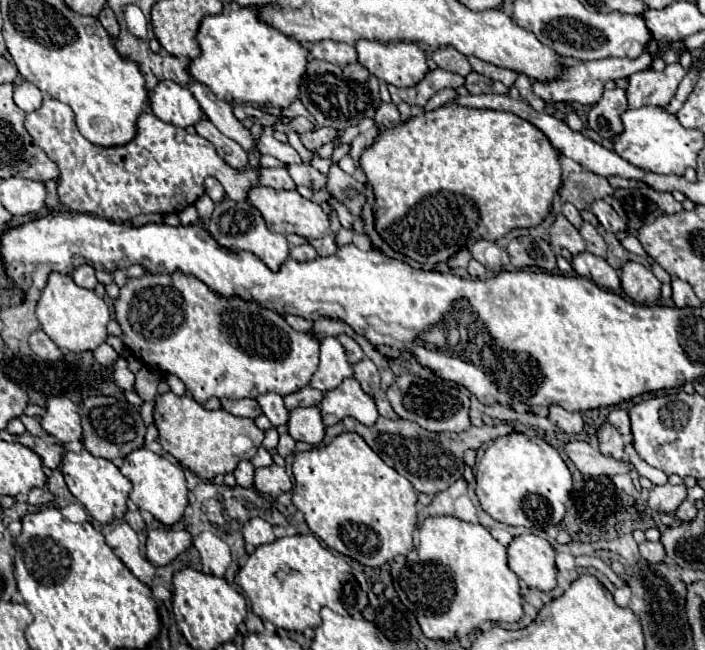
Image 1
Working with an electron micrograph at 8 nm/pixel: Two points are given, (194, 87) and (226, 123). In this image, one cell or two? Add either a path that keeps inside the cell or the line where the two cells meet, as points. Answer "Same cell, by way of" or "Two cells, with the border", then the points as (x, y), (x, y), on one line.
Same cell, by way of (224, 124)

